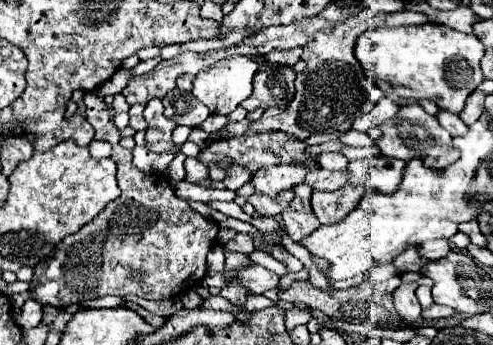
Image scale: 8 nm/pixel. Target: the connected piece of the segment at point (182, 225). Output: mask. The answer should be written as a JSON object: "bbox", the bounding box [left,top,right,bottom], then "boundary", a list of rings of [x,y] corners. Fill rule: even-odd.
{"bbox":[31,93,219,305],"boundary":[[[85,93],[83,97],[85,105],[87,105],[87,121],[93,125],[95,129],[95,139],[97,141],[109,141],[113,145],[113,153],[111,159],[117,163],[117,181],[119,181],[119,189],[121,189],[121,197],[107,203],[107,207],[95,217],[91,219],[91,223],[83,225],[77,233],[65,237],[53,251],[51,255],[41,261],[35,267],[33,273],[33,281],[31,285],[31,297],[35,297],[37,301],[41,301],[43,305],[73,305],[85,299],[95,299],[95,297],[103,297],[103,295],[137,295],[143,299],[151,299],[151,301],[161,301],[167,299],[171,295],[179,295],[187,289],[197,287],[207,273],[207,263],[205,257],[209,253],[209,249],[213,247],[219,227],[213,225],[211,221],[207,221],[201,213],[193,211],[189,207],[187,201],[177,199],[173,193],[173,187],[169,185],[167,177],[163,173],[143,173],[133,165],[133,153],[125,147],[119,145],[119,129],[113,123],[113,113],[111,109],[103,103],[103,99],[97,97],[97,93]],[[135,271],[143,271],[145,279],[141,283],[135,283],[131,279],[131,273]]]}

